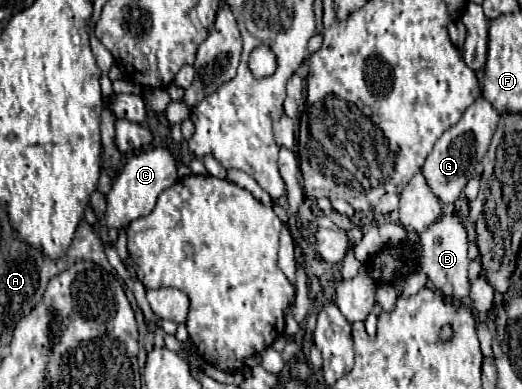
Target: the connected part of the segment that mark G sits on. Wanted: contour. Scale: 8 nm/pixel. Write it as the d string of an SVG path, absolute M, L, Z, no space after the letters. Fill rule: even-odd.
M479 97L464 111L462 119L448 131L444 131L444 135L438 139L438 143L434 145L434 149L430 151L430 155L426 157L426 161L422 165L422 175L424 175L430 191L434 191L434 195L438 195L440 203L452 205L458 199L458 195L462 193L462 189L474 175L476 163L480 163L482 157L486 155L490 139L496 131L498 119L500 119L500 113L483 97Z

